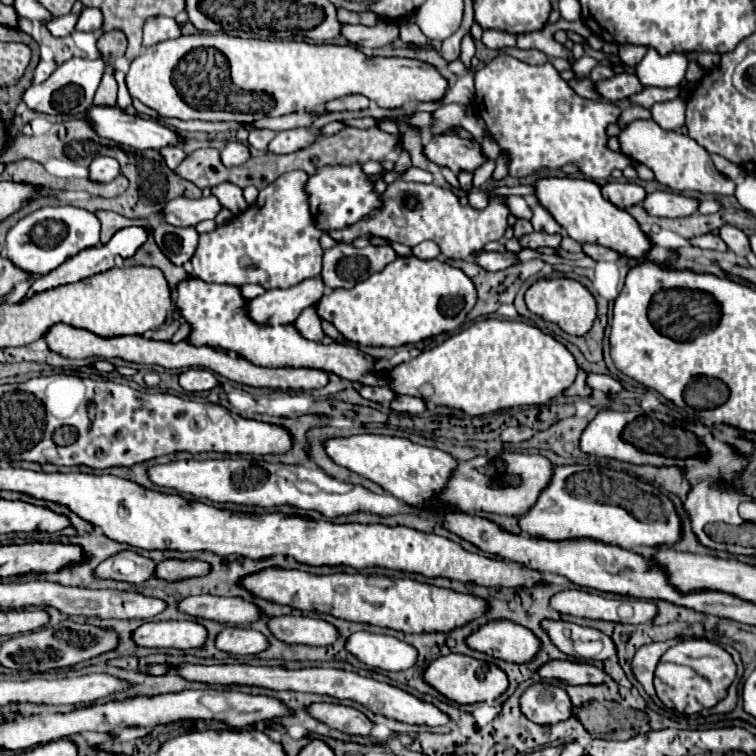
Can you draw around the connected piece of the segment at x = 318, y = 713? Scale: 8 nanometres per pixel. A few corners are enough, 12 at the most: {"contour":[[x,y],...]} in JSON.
{"contour":[[312,703],[306,713],[342,733],[370,735],[362,711]]}

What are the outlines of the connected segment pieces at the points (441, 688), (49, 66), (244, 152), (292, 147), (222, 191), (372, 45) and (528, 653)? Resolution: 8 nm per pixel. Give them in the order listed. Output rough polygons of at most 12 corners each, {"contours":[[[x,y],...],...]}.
{"contours":[[[450,653],[424,681],[466,705],[494,701],[508,677],[494,663]],[[40,61],[34,83],[46,81],[56,69],[56,61]],[[230,141],[220,151],[226,167],[240,165],[250,151],[240,141]],[[306,127],[280,131],[268,153],[292,153],[318,137]],[[232,183],[212,187],[212,195],[234,215],[248,207]],[[380,19],[374,27],[342,25],[342,35],[366,51],[396,41],[398,27]],[[488,621],[466,645],[512,663],[528,663],[540,649],[532,631]]]}

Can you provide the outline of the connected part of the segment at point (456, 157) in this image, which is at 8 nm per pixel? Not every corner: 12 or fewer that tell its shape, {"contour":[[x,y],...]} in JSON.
{"contour":[[434,135],[424,145],[430,161],[454,173],[488,161],[478,139]]}

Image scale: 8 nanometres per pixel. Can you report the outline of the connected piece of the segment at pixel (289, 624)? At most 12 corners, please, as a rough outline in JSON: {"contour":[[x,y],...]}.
{"contour":[[270,617],[284,643],[330,645],[338,631],[314,617]]}

